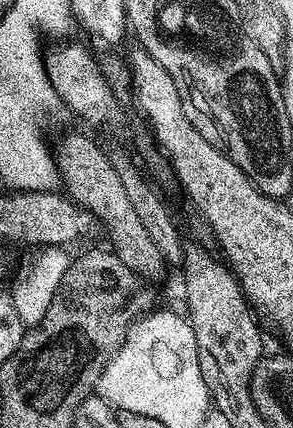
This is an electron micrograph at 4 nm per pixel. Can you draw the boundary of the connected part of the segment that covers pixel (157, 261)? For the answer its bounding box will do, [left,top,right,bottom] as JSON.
[55,135,165,281]

